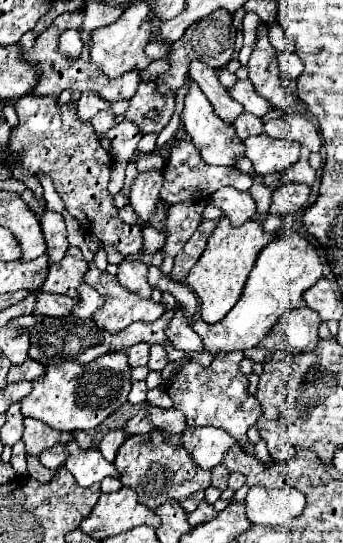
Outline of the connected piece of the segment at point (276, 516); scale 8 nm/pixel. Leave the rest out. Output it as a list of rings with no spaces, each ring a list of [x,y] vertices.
[[[254,486],[254,488],[248,490],[244,504],[246,504],[246,518],[252,524],[256,524],[256,526],[286,526],[302,514],[304,494],[296,488],[290,488],[290,486],[276,488],[276,490],[270,490],[270,488],[264,488],[264,486]]]

